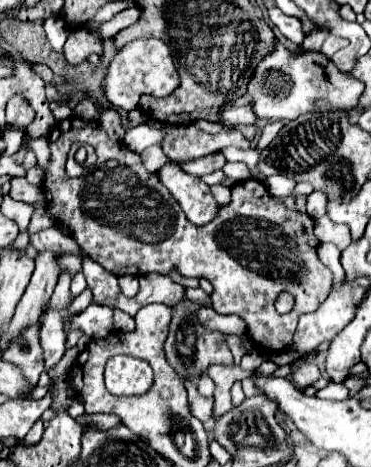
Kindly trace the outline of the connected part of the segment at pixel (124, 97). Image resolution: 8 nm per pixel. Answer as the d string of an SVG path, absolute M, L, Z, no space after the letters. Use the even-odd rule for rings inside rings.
M138 39L138 41L128 43L122 51L116 53L116 57L112 59L112 63L108 67L108 75L102 83L102 87L108 95L108 101L114 107L132 111L138 107L140 95L148 93L148 95L156 95L156 97L166 97L178 87L178 83L180 83L180 79L178 79L174 63L172 63L170 47L166 47L166 43L160 39Z

